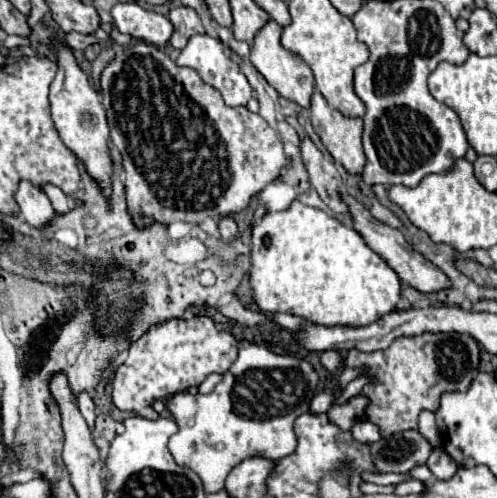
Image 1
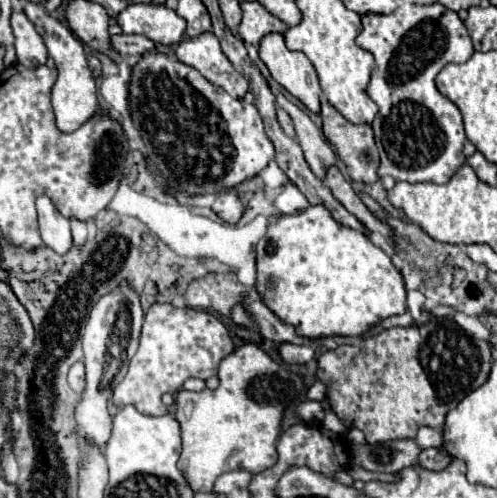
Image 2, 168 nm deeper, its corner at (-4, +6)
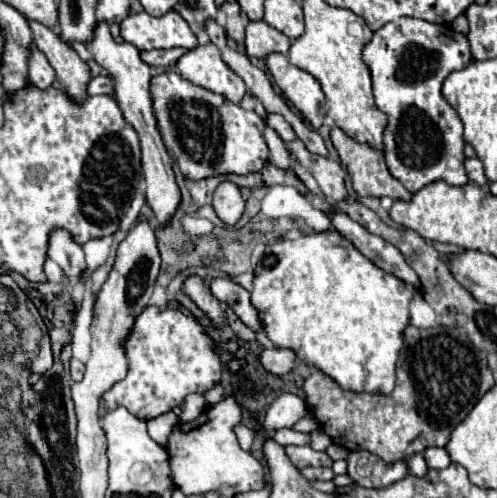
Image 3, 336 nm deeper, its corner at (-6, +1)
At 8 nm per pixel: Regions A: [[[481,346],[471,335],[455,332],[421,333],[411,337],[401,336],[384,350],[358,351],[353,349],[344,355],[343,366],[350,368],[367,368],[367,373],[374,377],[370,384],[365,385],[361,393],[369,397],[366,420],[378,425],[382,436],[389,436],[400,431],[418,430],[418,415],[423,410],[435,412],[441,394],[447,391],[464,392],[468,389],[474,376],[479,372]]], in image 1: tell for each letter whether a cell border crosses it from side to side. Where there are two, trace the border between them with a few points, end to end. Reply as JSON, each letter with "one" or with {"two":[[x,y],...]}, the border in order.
{"A":"one"}

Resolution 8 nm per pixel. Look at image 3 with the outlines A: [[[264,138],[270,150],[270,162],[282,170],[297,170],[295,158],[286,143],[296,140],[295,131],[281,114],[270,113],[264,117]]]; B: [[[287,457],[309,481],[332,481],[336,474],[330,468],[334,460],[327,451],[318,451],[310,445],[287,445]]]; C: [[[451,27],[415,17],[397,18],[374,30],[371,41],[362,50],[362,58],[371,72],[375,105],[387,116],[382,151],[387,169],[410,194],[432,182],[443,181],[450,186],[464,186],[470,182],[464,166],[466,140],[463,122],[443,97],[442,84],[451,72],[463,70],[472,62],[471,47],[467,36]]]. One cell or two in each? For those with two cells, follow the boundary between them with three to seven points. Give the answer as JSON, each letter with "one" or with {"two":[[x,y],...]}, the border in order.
{"A":{"two":[[268,115],[266,123],[286,142]]},"B":{"two":[[329,467],[308,465],[300,469]]},"C":"one"}

